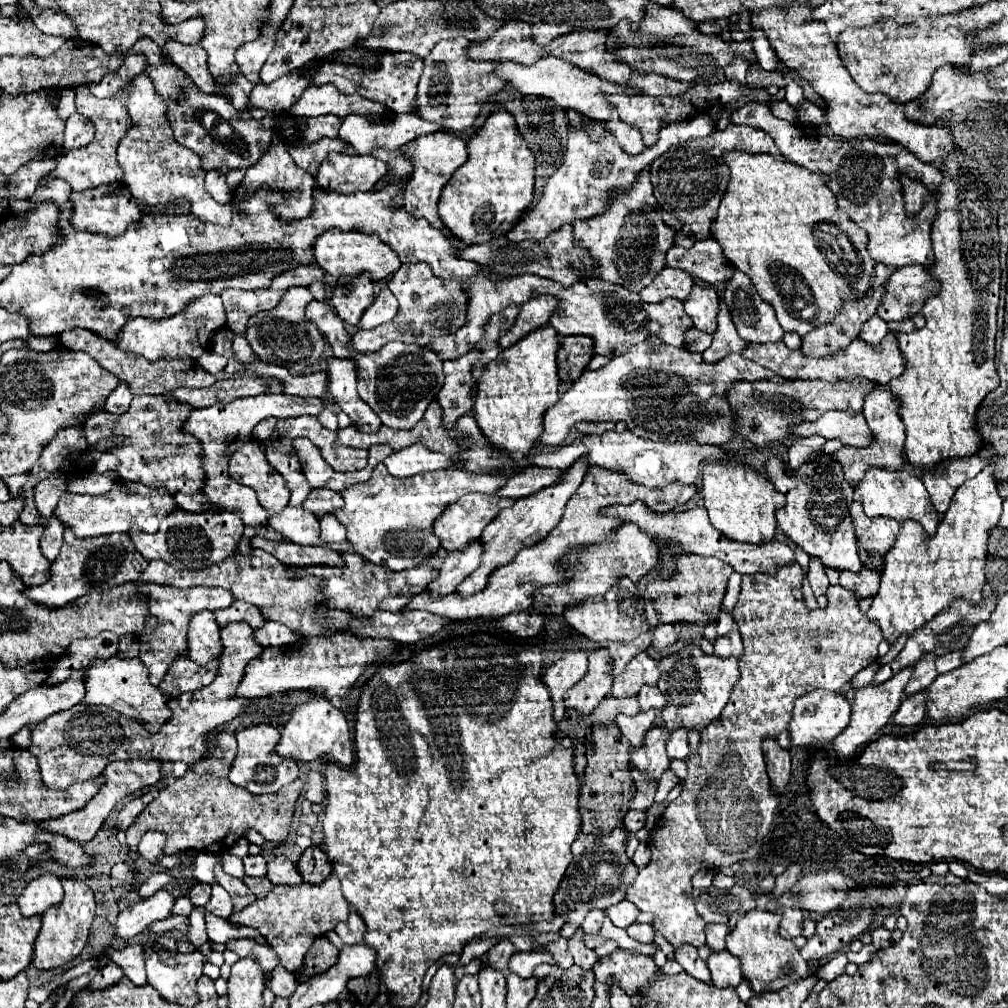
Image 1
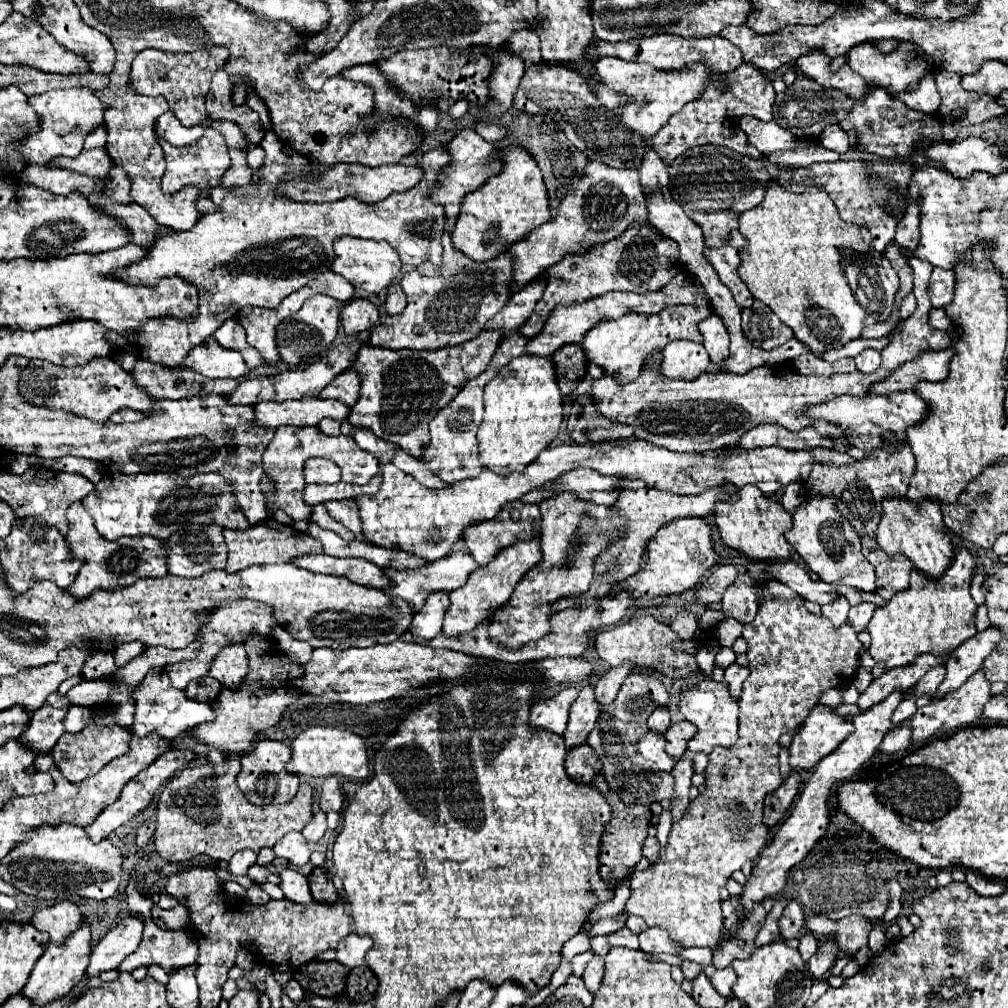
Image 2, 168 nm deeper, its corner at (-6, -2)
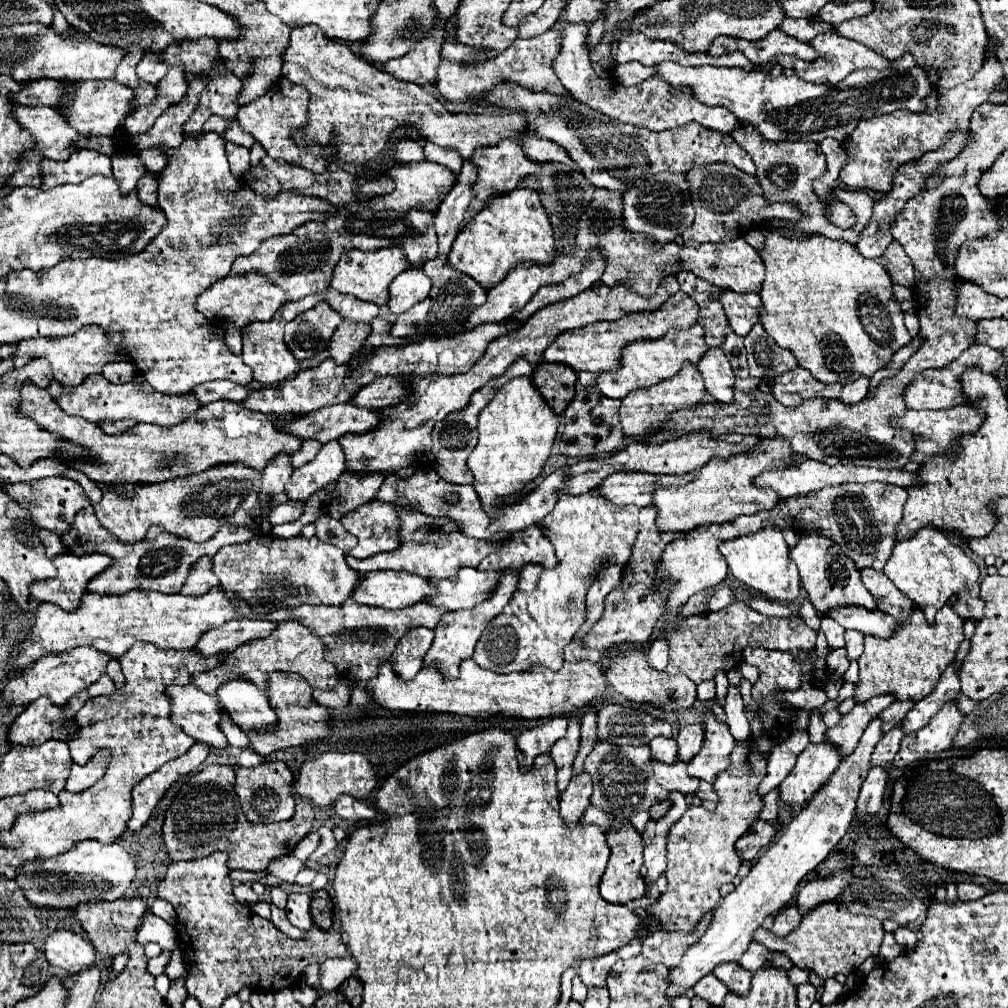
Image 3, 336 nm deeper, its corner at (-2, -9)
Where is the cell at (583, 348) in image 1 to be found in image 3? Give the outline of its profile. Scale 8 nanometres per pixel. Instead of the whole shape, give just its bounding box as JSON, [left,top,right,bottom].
[532,363,576,415]

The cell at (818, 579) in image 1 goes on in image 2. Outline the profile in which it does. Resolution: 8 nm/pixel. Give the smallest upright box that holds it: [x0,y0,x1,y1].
[822,596,850,626]

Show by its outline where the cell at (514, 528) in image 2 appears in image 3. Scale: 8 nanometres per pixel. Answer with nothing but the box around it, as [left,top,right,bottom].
[478,527,556,571]

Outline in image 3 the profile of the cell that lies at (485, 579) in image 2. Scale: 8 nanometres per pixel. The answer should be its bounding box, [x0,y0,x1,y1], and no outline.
[424,569,518,679]

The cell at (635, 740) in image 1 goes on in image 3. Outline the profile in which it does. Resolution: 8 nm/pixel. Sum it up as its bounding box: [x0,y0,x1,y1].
[652,761,700,795]

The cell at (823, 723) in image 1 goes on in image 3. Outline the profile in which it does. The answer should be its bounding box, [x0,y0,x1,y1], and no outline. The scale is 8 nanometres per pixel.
[780,745,840,807]

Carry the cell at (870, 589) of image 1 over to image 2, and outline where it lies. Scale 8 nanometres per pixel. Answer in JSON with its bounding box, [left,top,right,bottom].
[848,602,876,632]

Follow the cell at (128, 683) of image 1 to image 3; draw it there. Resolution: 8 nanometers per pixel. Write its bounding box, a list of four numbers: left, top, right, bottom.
[168,685,228,749]

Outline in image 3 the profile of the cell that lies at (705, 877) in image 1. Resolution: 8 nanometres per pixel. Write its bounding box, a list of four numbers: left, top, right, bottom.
[642,911,713,967]

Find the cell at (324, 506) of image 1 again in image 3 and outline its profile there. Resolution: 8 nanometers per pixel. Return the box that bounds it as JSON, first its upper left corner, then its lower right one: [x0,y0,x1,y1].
[340,503,400,559]

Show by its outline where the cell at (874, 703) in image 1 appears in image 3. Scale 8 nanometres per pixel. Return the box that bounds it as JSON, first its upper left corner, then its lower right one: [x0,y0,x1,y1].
[666,717,882,1001]

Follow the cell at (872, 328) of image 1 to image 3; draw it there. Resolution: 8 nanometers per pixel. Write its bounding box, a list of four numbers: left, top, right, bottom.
[840,377,868,405]

